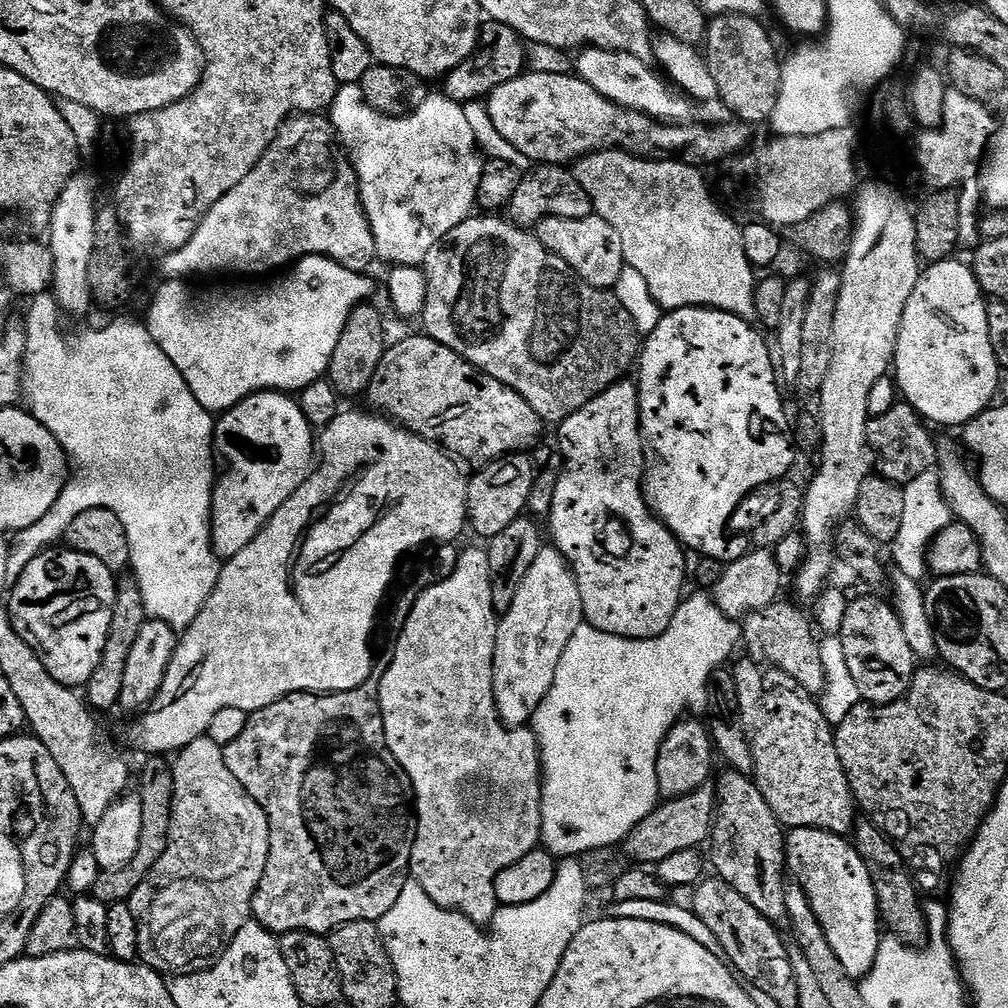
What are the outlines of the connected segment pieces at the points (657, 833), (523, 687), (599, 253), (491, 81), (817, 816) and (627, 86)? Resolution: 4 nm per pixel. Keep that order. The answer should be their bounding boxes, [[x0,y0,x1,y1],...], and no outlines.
[[622,786,716,866],[494,546,585,728],[534,214,626,289],[443,20,526,104],[731,658,858,837],[574,46,693,124]]

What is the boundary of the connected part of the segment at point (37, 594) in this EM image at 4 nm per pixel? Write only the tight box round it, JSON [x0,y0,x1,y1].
[6,546,117,689]

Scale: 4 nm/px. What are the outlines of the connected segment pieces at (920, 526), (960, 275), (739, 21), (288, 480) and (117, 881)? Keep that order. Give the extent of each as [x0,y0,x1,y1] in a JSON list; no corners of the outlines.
[[890,471,954,582],[894,258,1002,429],[703,13,781,125],[212,390,314,561],[90,754,174,905]]

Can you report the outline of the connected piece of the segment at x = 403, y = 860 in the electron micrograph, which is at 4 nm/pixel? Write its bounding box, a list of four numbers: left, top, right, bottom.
[223,674,414,934]

